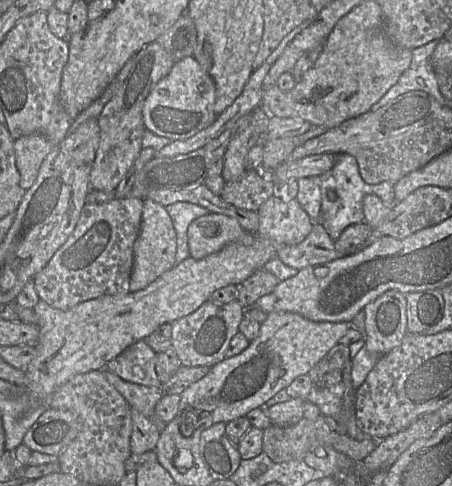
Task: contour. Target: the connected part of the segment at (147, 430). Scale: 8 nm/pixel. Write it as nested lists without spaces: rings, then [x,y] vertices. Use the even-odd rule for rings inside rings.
[[[135,408],[130,409],[132,433],[130,448],[132,453],[153,451],[159,440],[161,426],[158,421],[149,419]]]

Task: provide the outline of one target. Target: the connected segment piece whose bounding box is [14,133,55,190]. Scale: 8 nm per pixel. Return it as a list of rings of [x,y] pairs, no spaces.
[[[38,133],[14,140],[16,166],[20,173],[20,186],[23,189],[28,190],[35,183],[42,162],[54,146]]]

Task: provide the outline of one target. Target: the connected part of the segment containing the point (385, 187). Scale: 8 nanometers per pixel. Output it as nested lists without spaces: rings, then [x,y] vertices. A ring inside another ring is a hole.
[[[348,153],[337,155],[335,165],[331,170],[320,176],[321,178],[321,222],[333,240],[337,240],[341,233],[351,224],[364,222],[363,200],[368,194],[375,194],[388,207],[393,207],[395,201],[394,184],[383,181],[377,184],[366,183],[360,175],[357,160]],[[335,193],[338,198],[335,199]]]

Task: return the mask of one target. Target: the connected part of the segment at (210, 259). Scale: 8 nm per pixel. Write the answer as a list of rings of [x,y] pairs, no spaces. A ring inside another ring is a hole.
[[[278,192],[269,197],[258,209],[259,225],[254,232],[243,235],[220,251],[202,259],[191,256],[176,263],[146,288],[127,294],[102,295],[79,303],[69,310],[61,310],[39,300],[33,308],[38,317],[39,338],[35,344],[36,356],[24,371],[27,378],[27,391],[38,403],[44,403],[58,387],[73,376],[92,370],[106,368],[109,361],[116,358],[126,348],[139,340],[145,340],[164,323],[172,323],[196,311],[218,289],[229,284],[240,284],[252,273],[263,268],[264,264],[277,256],[279,249],[287,245],[296,245],[310,233],[315,221],[308,215],[296,198],[281,197]]]

